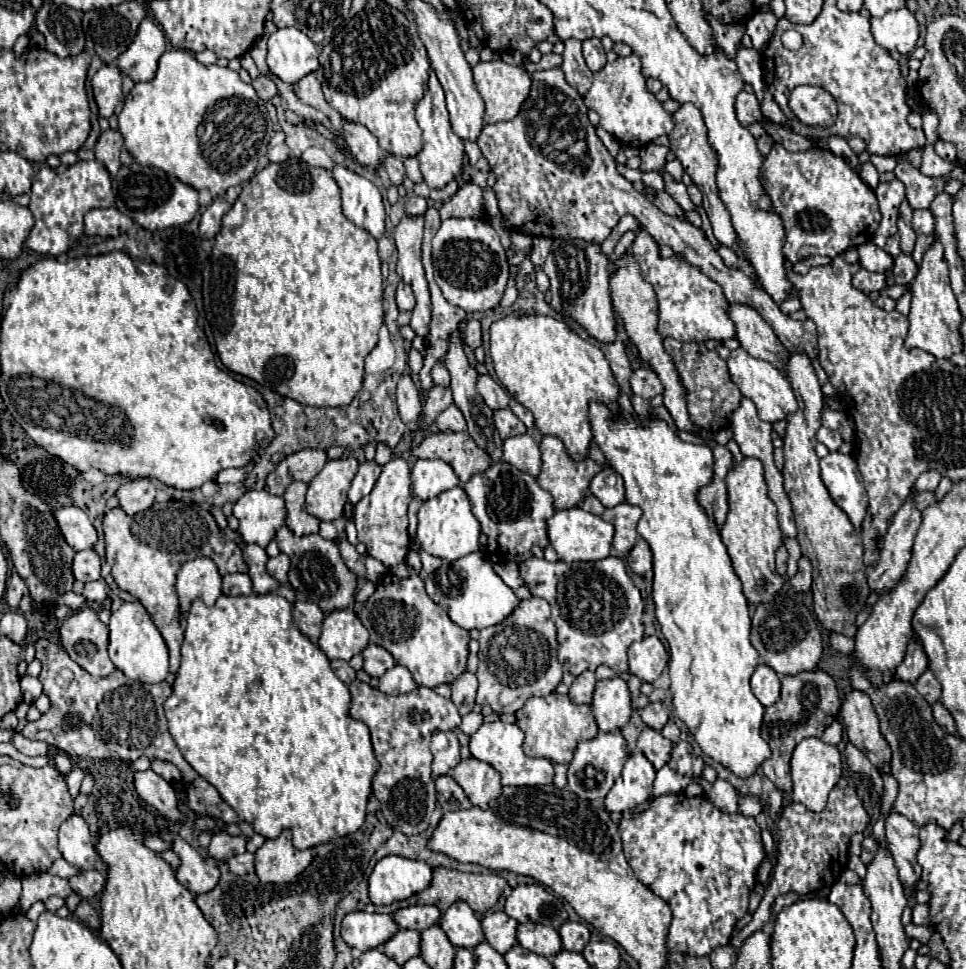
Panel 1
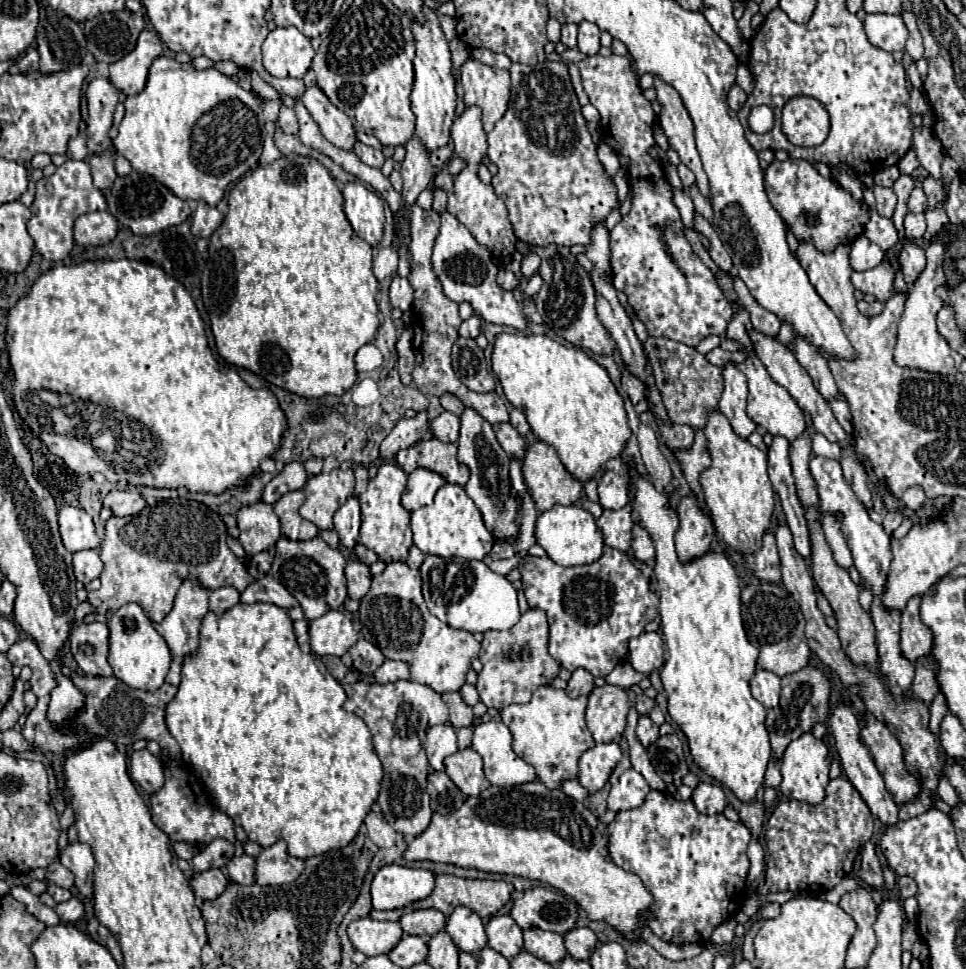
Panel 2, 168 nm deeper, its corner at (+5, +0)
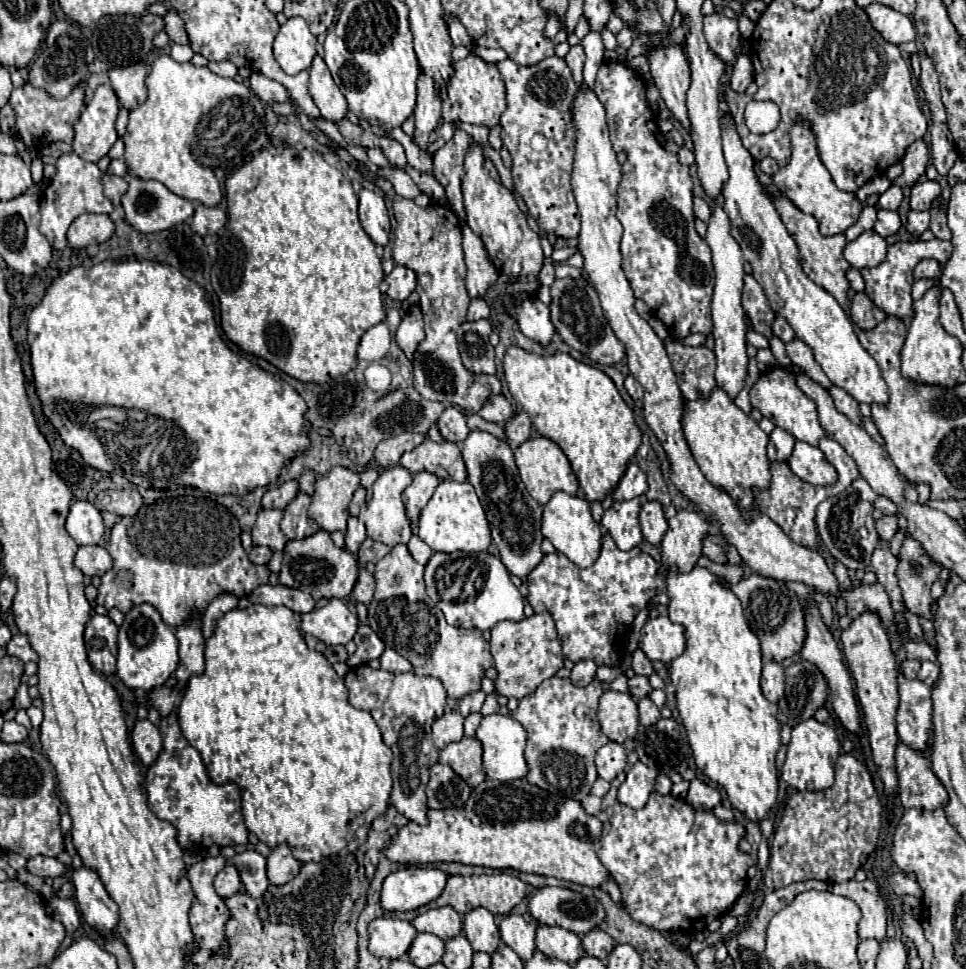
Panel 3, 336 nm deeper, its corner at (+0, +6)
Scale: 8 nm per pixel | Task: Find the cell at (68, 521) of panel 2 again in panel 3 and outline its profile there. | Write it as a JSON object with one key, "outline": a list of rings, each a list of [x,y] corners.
{"outline":[[[74,501],[66,519],[66,531],[78,545],[98,545],[104,535],[100,511],[88,501]]]}

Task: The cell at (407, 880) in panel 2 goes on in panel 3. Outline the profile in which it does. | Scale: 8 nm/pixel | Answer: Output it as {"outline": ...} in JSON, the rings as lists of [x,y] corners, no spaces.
{"outline":[[[402,867],[390,873],[382,885],[380,905],[384,911],[412,911],[434,901],[446,885],[448,875],[432,867]]]}

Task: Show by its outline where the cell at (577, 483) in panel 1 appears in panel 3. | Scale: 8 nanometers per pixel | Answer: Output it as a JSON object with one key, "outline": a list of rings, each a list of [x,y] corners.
{"outline":[[[534,437],[534,439],[528,439],[524,441],[516,451],[514,451],[514,457],[516,457],[516,465],[518,465],[518,471],[520,471],[520,477],[526,485],[526,491],[540,503],[540,505],[546,505],[550,501],[550,497],[556,493],[556,491],[564,491],[568,495],[576,495],[578,493],[578,479],[576,475],[572,473],[572,467],[570,467],[570,461],[566,459],[566,455],[562,453],[562,449],[546,439],[546,437]]]}

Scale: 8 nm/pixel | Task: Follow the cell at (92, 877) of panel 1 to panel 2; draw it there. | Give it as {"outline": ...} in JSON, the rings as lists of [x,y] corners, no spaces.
{"outline":[[[53,861],[47,867],[47,881],[53,885],[59,885],[59,887],[65,887],[65,889],[71,889],[75,885],[73,873],[69,873],[69,869],[65,869],[59,861]]]}

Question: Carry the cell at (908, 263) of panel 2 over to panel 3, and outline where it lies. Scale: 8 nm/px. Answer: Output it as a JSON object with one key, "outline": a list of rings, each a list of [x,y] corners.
{"outline":[[[922,259],[914,267],[914,279],[938,279],[940,273],[942,273],[942,267],[934,259]]]}

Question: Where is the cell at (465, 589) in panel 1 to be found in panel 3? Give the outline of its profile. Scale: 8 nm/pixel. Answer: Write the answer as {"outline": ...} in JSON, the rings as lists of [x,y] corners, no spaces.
{"outline":[[[488,551],[476,553],[472,573],[460,575],[460,557],[452,553],[434,553],[426,563],[424,581],[428,597],[440,607],[446,621],[454,627],[466,629],[492,629],[500,621],[520,621],[524,617],[524,599],[518,587],[510,581],[504,563]]]}

